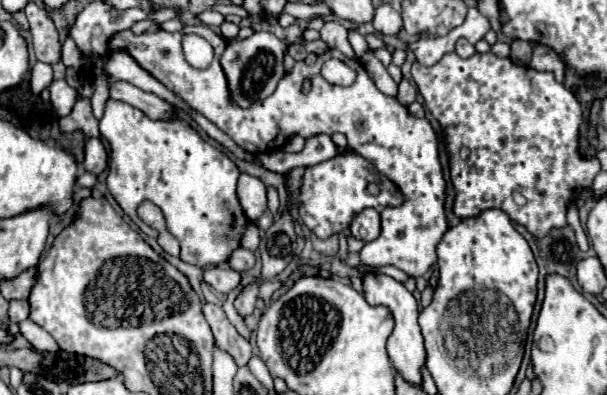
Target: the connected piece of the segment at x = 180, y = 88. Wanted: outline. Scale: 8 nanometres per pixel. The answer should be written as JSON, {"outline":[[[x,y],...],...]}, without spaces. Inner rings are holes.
{"outline":[[[194,25],[194,27],[186,27],[184,33],[168,33],[164,29],[156,29],[156,31],[146,31],[142,35],[132,33],[130,29],[116,33],[114,37],[108,39],[108,51],[126,51],[130,53],[130,57],[142,67],[146,69],[154,79],[158,79],[160,83],[164,83],[170,91],[174,91],[176,95],[180,95],[192,109],[196,109],[198,113],[202,113],[208,121],[212,121],[218,129],[222,129],[224,133],[228,133],[232,137],[232,141],[236,145],[240,145],[244,151],[248,153],[258,153],[258,151],[274,151],[278,147],[282,147],[292,135],[302,135],[302,137],[310,137],[316,133],[344,133],[348,139],[348,147],[352,147],[354,151],[358,151],[362,157],[366,157],[368,161],[374,163],[374,167],[386,175],[402,193],[404,193],[404,203],[400,207],[386,207],[382,211],[382,231],[380,237],[376,239],[376,245],[364,245],[360,251],[360,259],[364,265],[370,267],[386,267],[386,265],[394,265],[398,269],[402,269],[404,273],[408,273],[410,277],[422,277],[434,263],[436,263],[436,245],[440,243],[440,237],[444,237],[444,233],[448,231],[448,221],[446,221],[446,211],[444,211],[444,203],[446,203],[446,181],[442,175],[442,165],[438,159],[438,139],[436,133],[430,125],[428,119],[418,119],[414,117],[396,97],[386,97],[372,81],[372,77],[366,73],[364,65],[360,61],[348,59],[344,57],[344,53],[340,53],[338,49],[330,49],[322,55],[318,55],[316,63],[312,67],[304,65],[304,63],[296,63],[296,67],[292,69],[290,75],[286,75],[284,79],[278,83],[276,91],[266,97],[264,101],[256,101],[252,107],[248,109],[240,109],[230,105],[228,101],[228,85],[226,85],[226,77],[224,71],[220,67],[220,53],[226,49],[226,41],[216,35],[210,27],[206,25]],[[184,33],[196,33],[204,39],[208,39],[208,43],[214,47],[214,61],[210,67],[206,69],[196,69],[192,67],[186,59],[184,59],[184,51],[182,51],[182,35]],[[330,57],[336,57],[340,61],[344,61],[346,65],[350,65],[352,69],[356,69],[358,77],[354,81],[354,85],[350,87],[338,87],[338,85],[330,85],[322,75],[320,69],[324,65],[324,61],[328,61]],[[300,77],[300,81],[310,79],[312,89],[310,93],[302,93],[300,85],[294,85],[292,81],[296,81]]]}

